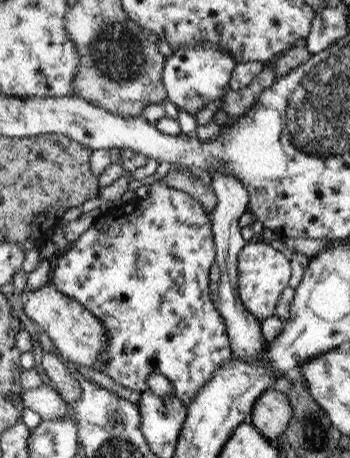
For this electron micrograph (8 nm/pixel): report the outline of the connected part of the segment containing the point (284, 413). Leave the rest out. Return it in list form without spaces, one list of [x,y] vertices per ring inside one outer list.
[[[267,388],[254,403],[253,425],[266,439],[279,442],[292,417],[288,394]]]

